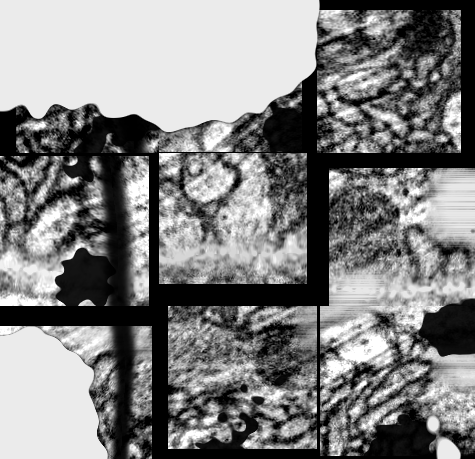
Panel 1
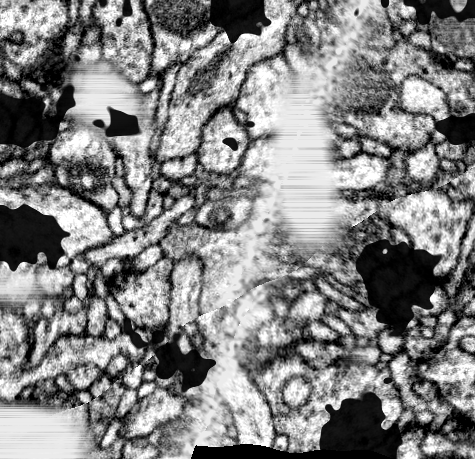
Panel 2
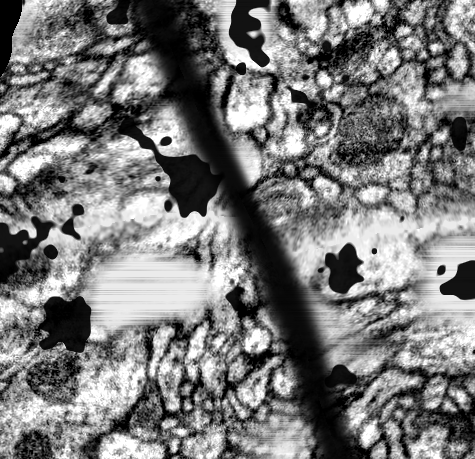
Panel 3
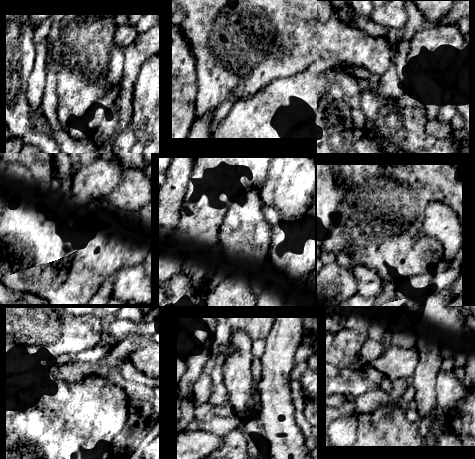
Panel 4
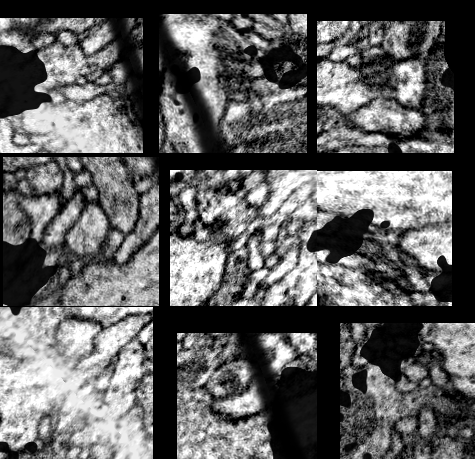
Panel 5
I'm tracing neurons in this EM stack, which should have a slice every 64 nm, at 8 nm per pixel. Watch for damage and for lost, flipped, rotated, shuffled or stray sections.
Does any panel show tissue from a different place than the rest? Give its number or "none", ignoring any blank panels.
none

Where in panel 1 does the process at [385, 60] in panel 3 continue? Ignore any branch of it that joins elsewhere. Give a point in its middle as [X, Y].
[368, 148]

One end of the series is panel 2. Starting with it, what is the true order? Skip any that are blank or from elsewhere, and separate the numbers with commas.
2, 4, 1, 5, 3

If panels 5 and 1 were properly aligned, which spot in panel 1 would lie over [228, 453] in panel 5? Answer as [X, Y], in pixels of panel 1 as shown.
[216, 376]

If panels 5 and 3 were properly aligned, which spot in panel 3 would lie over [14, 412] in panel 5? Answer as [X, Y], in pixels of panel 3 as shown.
[67, 256]

